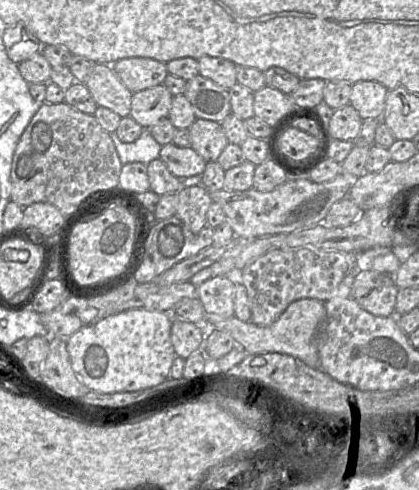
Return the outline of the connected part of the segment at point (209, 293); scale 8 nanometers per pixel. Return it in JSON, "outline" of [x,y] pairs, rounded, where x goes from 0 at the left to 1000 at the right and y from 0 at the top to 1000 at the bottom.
{"outline":[[[508,563],[470,588],[470,606],[492,639],[558,645],[561,580],[539,563]]]}

